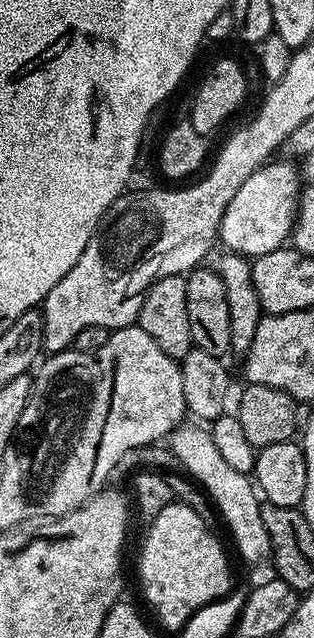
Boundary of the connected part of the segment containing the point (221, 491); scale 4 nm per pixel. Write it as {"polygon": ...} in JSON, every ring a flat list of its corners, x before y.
{"polygon":[[181,424,167,438,178,464,209,493,209,498,217,505,222,520,229,525,229,534,233,537,238,552,249,562,261,562,264,558,266,561,271,551,267,528,263,528,261,515,263,502,256,485,251,481,250,475,235,472,235,468,231,468,227,460,223,460,219,448,215,448,215,440,204,425,193,425,197,426]]}

